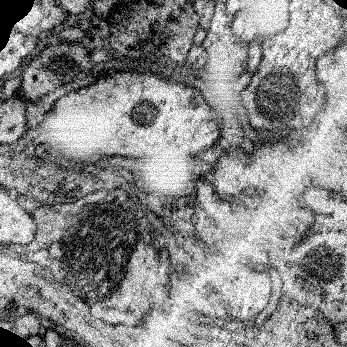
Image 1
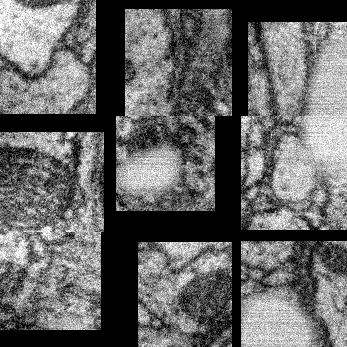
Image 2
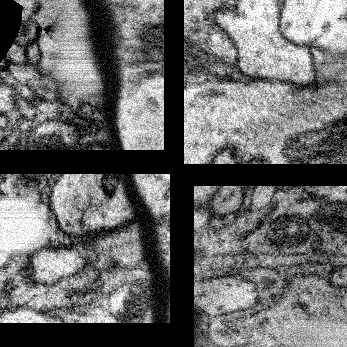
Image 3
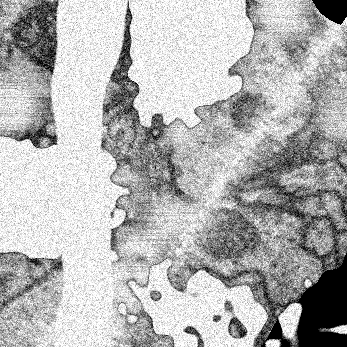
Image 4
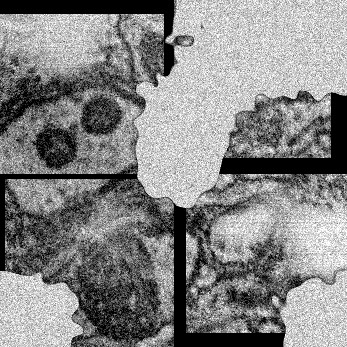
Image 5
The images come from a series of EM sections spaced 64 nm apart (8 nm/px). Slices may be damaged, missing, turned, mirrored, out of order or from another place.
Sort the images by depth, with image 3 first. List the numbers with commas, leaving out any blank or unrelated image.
3, 1, 4, 2, 5

